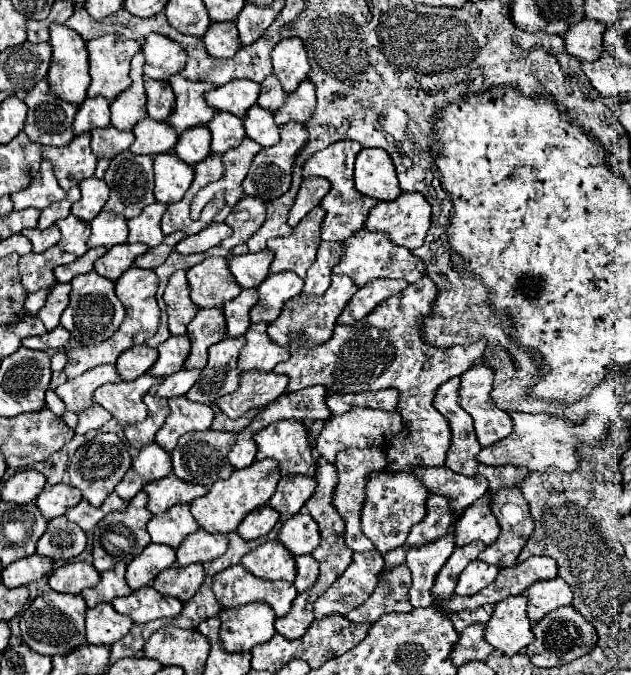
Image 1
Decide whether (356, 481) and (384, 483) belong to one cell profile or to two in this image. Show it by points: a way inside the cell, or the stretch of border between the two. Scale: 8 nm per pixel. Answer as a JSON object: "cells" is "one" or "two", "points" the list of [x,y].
{"cells":"two","points":[[375,549],[372,541],[364,534],[361,525],[362,510],[367,498],[366,486],[373,473],[392,472]]}

